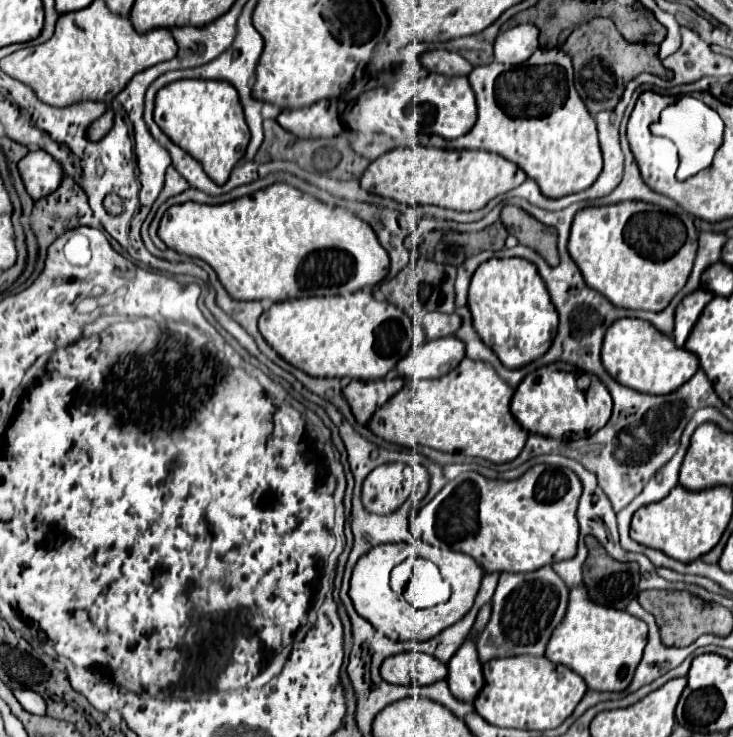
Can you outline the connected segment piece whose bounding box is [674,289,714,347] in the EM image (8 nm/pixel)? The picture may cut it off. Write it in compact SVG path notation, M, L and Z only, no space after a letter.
M696 289L694 293L684 297L684 301L676 309L676 327L674 327L676 345L684 347L688 335L692 333L692 327L696 325L700 313L712 301L712 297L714 295L710 291L706 291L706 289Z

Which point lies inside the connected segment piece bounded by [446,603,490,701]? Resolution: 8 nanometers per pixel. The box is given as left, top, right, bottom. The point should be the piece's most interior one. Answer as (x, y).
(465, 678)

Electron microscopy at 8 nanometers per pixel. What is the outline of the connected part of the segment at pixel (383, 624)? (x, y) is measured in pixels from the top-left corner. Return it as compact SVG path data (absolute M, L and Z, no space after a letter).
M446 549L444 559L436 557L436 553L434 553L434 563L438 565L442 577L452 585L452 597L444 605L436 605L436 607L430 607L430 609L414 609L410 603L406 603L396 593L392 593L390 581L386 585L386 579L384 579L384 583L378 583L376 589L370 587L368 585L368 553L366 553L364 557L358 559L358 563L352 571L350 597L354 601L354 607L358 609L358 613L366 621L370 621L374 625L374 629L378 633L386 635L388 639L394 639L394 641L428 641L428 639L436 637L448 625L454 625L456 621L460 621L460 617L464 617L464 613L468 613L468 609L472 609L476 593L478 593L482 577L484 577L484 569L480 565L476 565L476 561L472 557L468 557L464 553L456 553L452 549Z

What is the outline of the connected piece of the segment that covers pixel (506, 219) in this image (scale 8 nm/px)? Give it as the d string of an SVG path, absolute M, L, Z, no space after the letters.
M506 205L502 209L500 219L504 225L510 225L508 227L510 233L514 233L522 245L536 249L552 267L556 267L560 263L558 247L556 247L558 237L556 237L554 227L540 223L538 219L528 215L524 209L514 207L514 205Z

